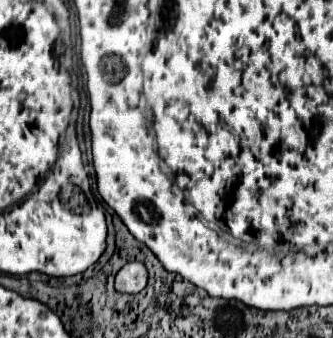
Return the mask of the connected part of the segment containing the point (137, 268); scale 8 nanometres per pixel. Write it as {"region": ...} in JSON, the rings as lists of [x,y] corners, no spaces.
{"region":[[[127,263],[117,275],[115,275],[115,291],[137,295],[147,285],[147,269],[143,263]]]}

